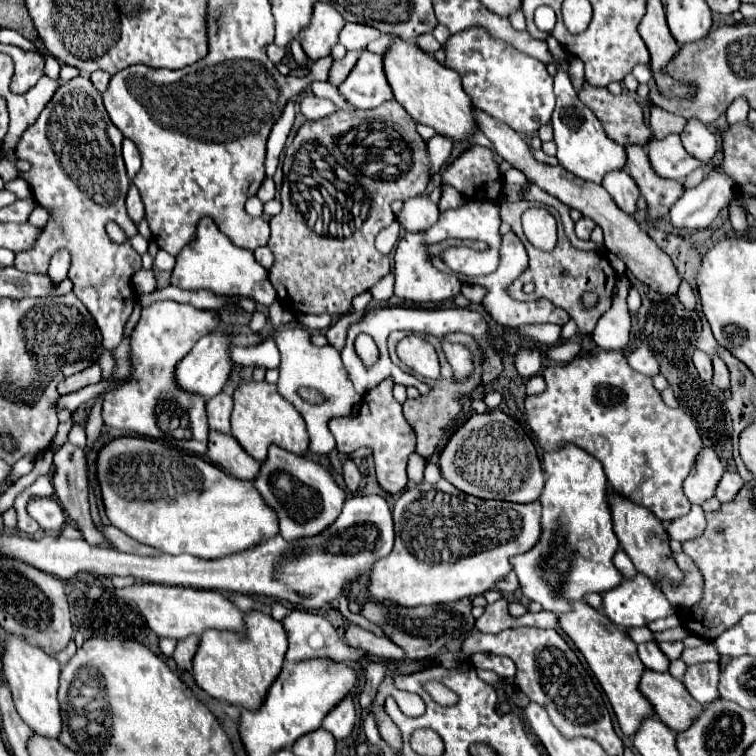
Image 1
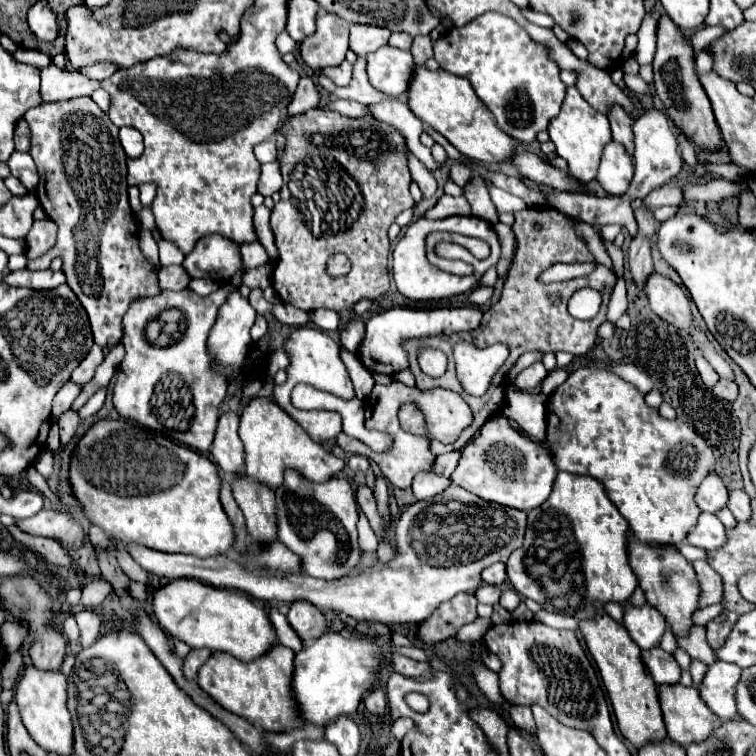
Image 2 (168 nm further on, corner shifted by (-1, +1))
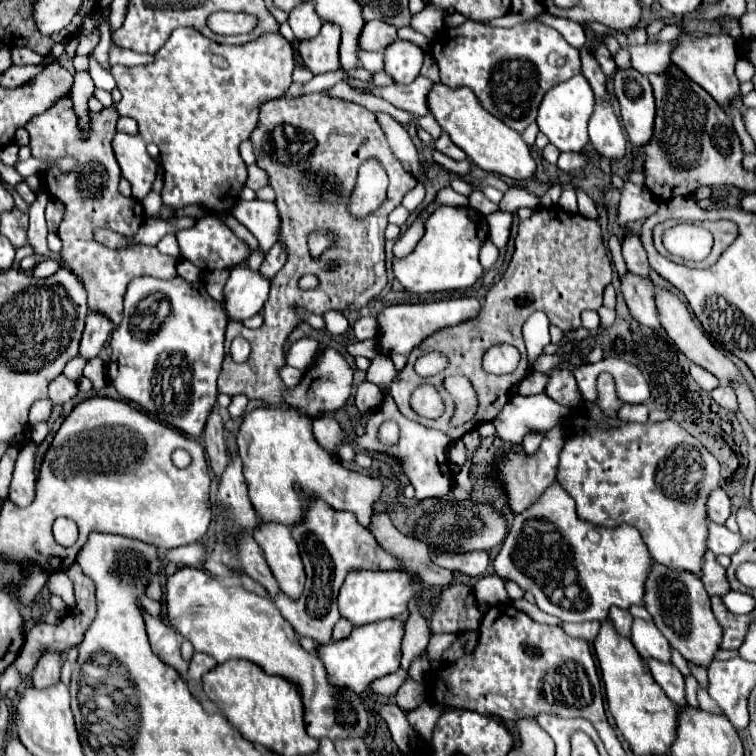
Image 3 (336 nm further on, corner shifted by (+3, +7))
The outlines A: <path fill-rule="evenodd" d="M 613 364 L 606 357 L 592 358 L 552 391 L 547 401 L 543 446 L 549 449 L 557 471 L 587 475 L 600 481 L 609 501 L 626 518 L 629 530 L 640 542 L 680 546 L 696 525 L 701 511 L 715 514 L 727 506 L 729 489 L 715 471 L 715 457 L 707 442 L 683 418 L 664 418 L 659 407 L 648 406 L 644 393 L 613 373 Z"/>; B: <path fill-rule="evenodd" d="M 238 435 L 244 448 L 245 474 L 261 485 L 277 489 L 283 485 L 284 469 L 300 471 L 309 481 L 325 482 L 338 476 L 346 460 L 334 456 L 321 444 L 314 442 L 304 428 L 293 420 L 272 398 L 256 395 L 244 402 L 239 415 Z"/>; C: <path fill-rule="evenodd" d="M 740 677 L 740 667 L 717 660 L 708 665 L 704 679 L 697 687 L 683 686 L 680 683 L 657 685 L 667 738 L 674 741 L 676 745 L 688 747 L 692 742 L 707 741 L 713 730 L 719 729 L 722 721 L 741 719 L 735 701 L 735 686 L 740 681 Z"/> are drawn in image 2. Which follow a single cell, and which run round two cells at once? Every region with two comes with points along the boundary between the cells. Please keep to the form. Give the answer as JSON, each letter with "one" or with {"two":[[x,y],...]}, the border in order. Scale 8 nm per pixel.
{"A":{"two":[[714,469],[701,481],[695,490],[694,501],[701,510]]},"B":"one","C":{"two":[[697,687],[699,697],[705,705],[723,720]]}}

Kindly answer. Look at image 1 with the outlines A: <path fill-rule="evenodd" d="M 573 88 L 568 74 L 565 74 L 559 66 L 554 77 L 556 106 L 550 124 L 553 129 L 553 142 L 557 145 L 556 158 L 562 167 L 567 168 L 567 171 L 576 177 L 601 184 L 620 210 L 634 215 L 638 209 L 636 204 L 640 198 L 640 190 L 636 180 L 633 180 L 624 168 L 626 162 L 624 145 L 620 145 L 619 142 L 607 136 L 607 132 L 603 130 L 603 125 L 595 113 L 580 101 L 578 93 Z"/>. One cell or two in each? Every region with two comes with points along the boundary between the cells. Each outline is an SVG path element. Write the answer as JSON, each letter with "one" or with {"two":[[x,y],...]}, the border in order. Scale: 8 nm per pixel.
{"A":{"two":[[624,168],[609,170],[602,177],[601,183]]}}

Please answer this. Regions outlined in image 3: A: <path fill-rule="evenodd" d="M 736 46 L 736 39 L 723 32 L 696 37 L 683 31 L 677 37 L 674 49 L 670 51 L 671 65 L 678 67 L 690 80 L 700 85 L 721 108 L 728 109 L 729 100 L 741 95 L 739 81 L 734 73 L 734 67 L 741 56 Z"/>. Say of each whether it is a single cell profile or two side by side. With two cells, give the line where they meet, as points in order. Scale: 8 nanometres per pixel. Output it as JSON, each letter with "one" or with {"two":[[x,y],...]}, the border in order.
{"A":"one"}

